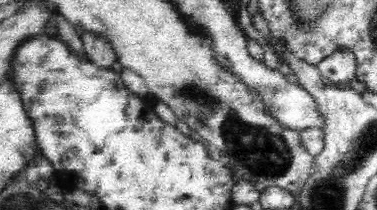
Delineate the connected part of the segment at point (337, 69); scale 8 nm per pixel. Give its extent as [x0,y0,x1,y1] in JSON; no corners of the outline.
[317,46,357,84]

